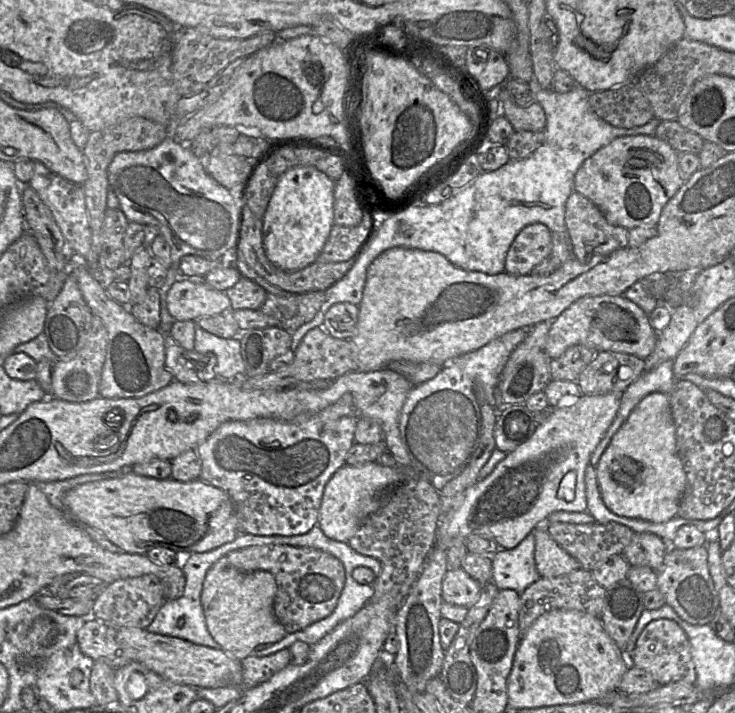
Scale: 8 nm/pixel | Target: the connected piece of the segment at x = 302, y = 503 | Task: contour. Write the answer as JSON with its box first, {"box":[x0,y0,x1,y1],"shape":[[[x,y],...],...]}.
{"box":[196,393,358,534],"shape":[[[346,393],[320,412],[298,416],[287,422],[269,418],[226,421],[196,449],[201,459],[200,479],[220,488],[229,496],[234,505],[240,534],[305,534],[318,525],[325,485],[332,475],[345,465],[346,455],[355,443],[354,431],[358,417],[351,394]]]}

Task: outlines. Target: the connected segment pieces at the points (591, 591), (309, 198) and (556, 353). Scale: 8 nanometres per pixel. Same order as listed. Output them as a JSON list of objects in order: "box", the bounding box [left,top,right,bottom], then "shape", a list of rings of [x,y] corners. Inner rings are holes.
[{"box":[518,568,606,640],"shape":[[[580,568],[558,577],[541,577],[527,587],[519,598],[518,627],[521,640],[535,620],[551,610],[578,610],[600,618],[605,605],[606,589],[596,581],[592,571]]]},{"box":[262,166,334,272],"shape":[[[312,166],[294,167],[278,177],[262,218],[263,246],[267,258],[275,266],[294,272],[316,262],[334,225],[334,184]]]},{"box":[546,296,657,359],"shape":[[[588,296],[575,301],[560,316],[551,322],[546,339],[546,353],[553,359],[559,358],[569,347],[585,346],[596,352],[626,353],[641,359],[648,358],[657,342],[657,332],[652,328],[650,317],[636,304],[623,296]]]}]

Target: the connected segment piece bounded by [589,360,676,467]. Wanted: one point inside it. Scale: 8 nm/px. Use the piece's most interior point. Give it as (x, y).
(661, 379)

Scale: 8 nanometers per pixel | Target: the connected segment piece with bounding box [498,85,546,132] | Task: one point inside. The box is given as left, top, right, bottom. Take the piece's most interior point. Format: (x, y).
(532, 118)

